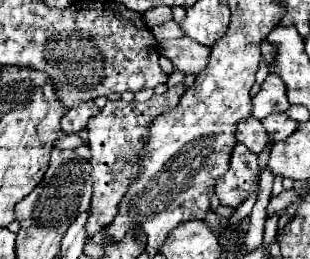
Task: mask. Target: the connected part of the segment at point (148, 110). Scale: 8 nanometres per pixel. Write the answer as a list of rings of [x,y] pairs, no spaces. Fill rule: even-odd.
[[[183,85],[169,89],[163,95],[153,95],[149,101],[139,103],[139,101],[107,101],[107,105],[101,109],[99,115],[95,115],[89,125],[87,125],[87,133],[89,133],[89,149],[91,149],[91,181],[93,181],[93,197],[91,197],[91,205],[89,205],[89,217],[87,217],[87,237],[93,237],[95,233],[99,233],[103,227],[107,227],[115,213],[117,213],[117,205],[119,199],[123,197],[123,193],[127,191],[127,183],[131,181],[131,177],[137,173],[135,169],[139,169],[135,165],[137,153],[139,153],[139,145],[143,141],[143,137],[147,137],[147,127],[151,125],[151,121],[161,115],[171,111],[173,107],[177,107],[181,95],[183,95]]]

